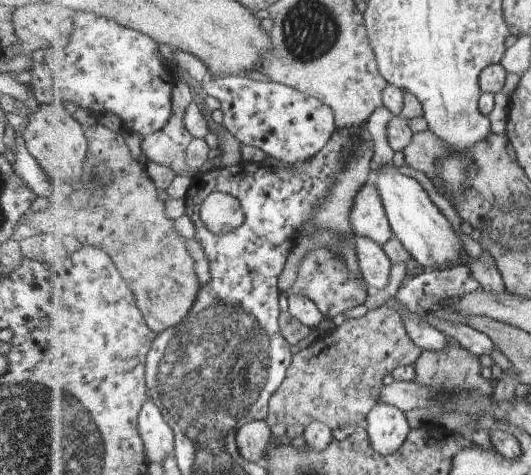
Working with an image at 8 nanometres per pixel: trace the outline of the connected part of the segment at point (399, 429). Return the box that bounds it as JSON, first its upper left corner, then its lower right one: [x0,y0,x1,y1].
[365,402,411,455]

